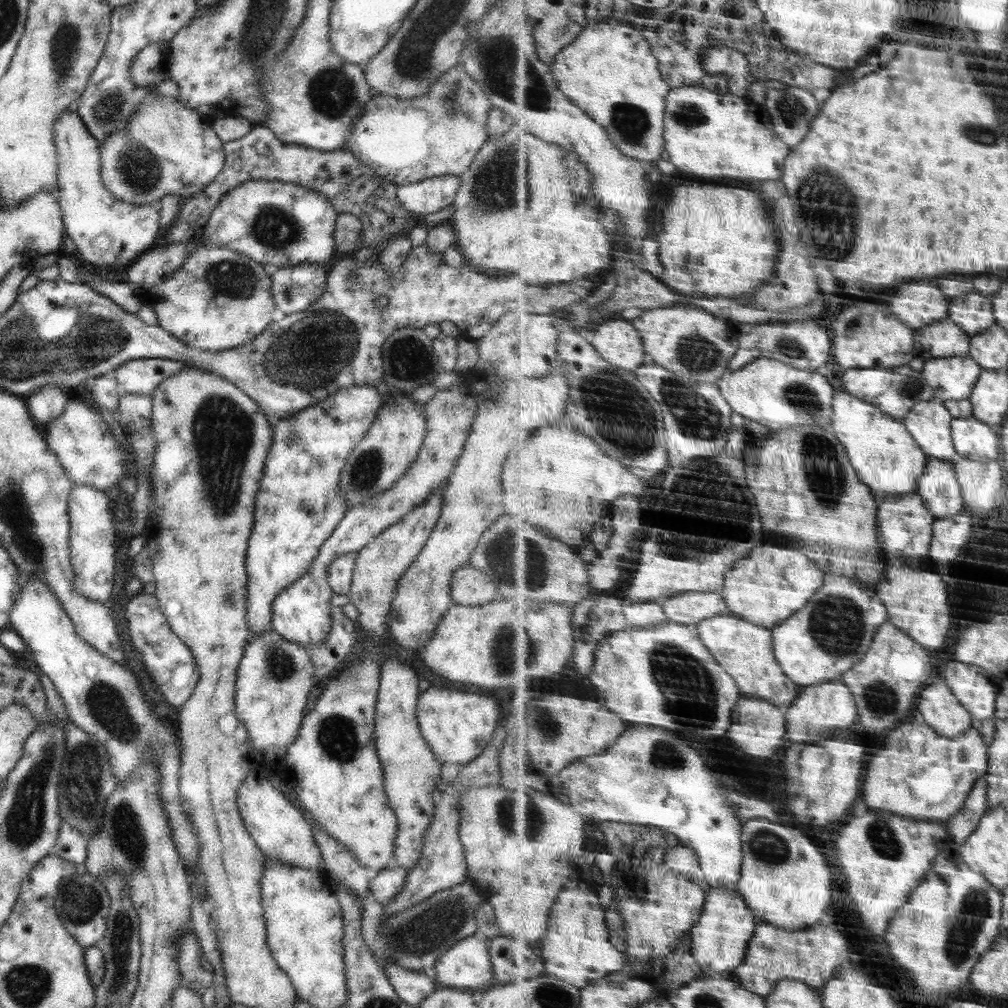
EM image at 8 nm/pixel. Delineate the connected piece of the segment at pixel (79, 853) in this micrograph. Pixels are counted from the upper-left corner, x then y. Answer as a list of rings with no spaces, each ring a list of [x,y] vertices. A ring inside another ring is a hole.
[[[62,819],[51,854],[69,860],[74,864],[82,864],[87,855],[87,838]]]

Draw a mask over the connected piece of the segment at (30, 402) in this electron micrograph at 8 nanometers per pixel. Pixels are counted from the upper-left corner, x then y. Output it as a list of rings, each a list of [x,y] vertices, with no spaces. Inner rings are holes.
[[[48,383],[27,400],[27,409],[39,429],[50,424],[64,412],[66,403],[70,400],[69,390],[62,389],[58,383]]]

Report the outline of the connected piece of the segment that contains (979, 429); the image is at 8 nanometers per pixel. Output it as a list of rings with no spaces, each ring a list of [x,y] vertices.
[[[978,417],[955,418],[953,439],[961,458],[998,461],[1003,446],[994,426]]]

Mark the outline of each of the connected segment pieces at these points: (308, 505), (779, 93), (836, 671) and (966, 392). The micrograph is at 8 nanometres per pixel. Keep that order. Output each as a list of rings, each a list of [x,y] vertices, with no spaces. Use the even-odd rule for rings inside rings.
[[[348,387],[337,390],[326,400],[303,408],[292,416],[272,422],[270,450],[266,455],[260,490],[256,494],[254,526],[246,550],[246,628],[252,636],[272,629],[271,608],[274,597],[299,576],[305,575],[312,561],[316,560],[318,550],[322,548],[326,538],[344,518],[348,508],[342,498],[342,492],[338,492],[342,469],[346,459],[377,418],[377,410],[383,403],[382,394],[378,393],[375,387]]]
[[[789,87],[787,91],[771,88],[764,104],[776,120],[776,129],[793,149],[810,132],[813,120],[822,110],[822,104],[810,89],[804,87]]]
[[[826,576],[826,588],[822,588],[820,598],[814,595],[808,606],[802,608],[802,612],[786,620],[786,624],[773,629],[777,659],[792,680],[803,687],[811,687],[842,679],[846,672],[865,659],[881,626],[889,623],[891,617],[886,604],[878,598],[878,594],[866,590],[864,596],[864,590],[866,588],[862,588],[862,598],[848,598],[848,596],[856,596],[856,580],[846,580],[846,578],[834,580],[834,576]]]
[[[972,356],[928,359],[923,371],[934,387],[937,400],[969,399],[981,379],[984,368]]]

